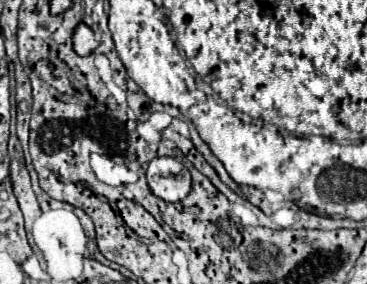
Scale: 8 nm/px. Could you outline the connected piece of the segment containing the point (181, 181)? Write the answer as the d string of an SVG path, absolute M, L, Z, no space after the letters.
M154 158L148 164L146 180L150 190L166 202L184 200L192 186L188 168L174 158Z

